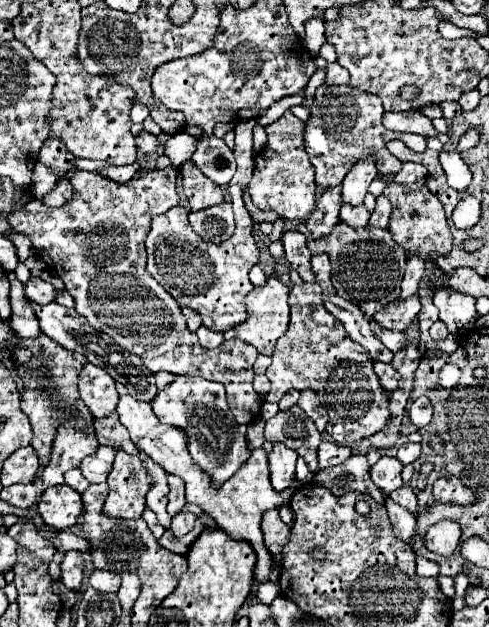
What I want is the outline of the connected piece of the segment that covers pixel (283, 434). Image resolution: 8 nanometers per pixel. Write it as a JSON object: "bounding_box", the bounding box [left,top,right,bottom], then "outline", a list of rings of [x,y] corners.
{"bounding_box":[265,405,321,473],"outline":[[[299,405],[291,407],[289,411],[279,411],[275,417],[271,417],[265,423],[265,439],[287,445],[305,459],[311,473],[319,471],[317,447],[321,443],[321,433]]]}

